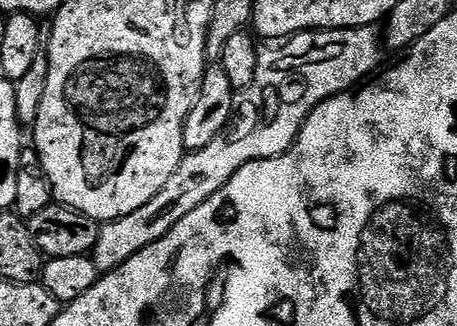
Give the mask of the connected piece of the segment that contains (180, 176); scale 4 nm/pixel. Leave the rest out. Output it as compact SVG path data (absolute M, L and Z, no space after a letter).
M367 27L296 33L277 47L263 48L258 54L256 79L241 94L225 136L212 139L208 147L187 152L172 179L168 179L162 190L148 199L140 211L107 221L99 228L98 242L92 254L99 271L119 269L136 255L136 251L144 251L144 247L156 243L156 239L164 239L184 215L192 215L200 203L216 195L240 167L287 153L317 105L337 93L353 90L371 76L369 73L378 65L378 45L380 49L379 30Z

